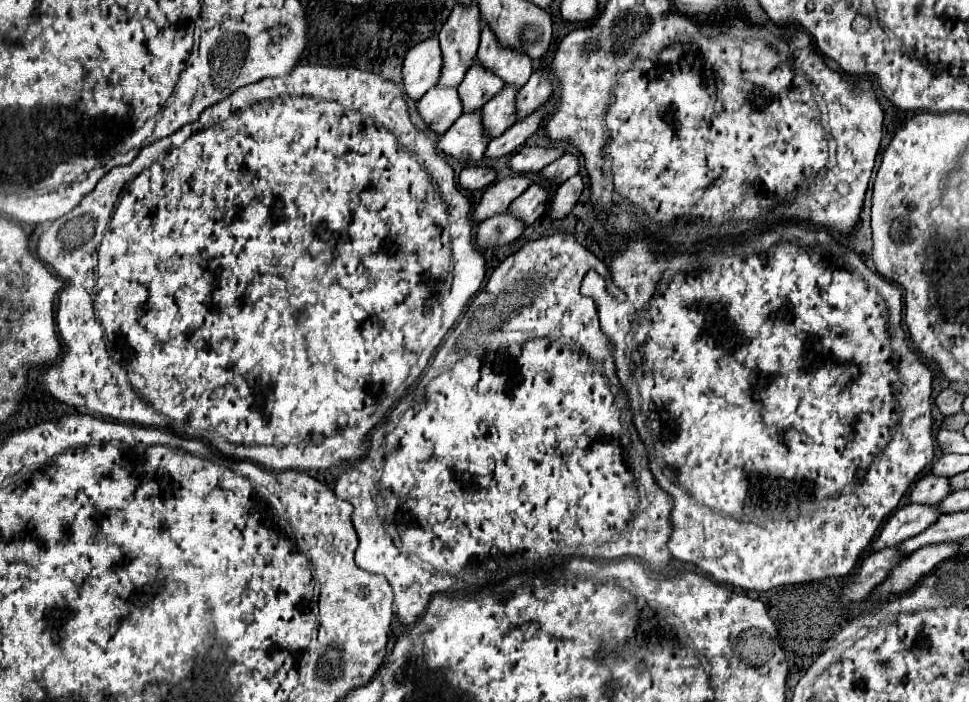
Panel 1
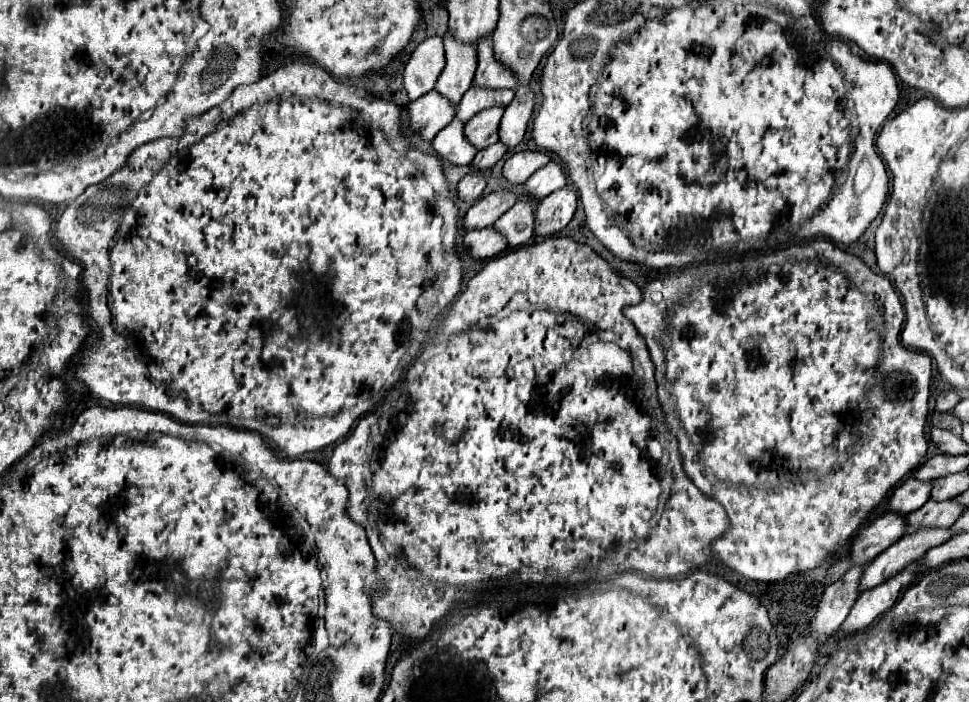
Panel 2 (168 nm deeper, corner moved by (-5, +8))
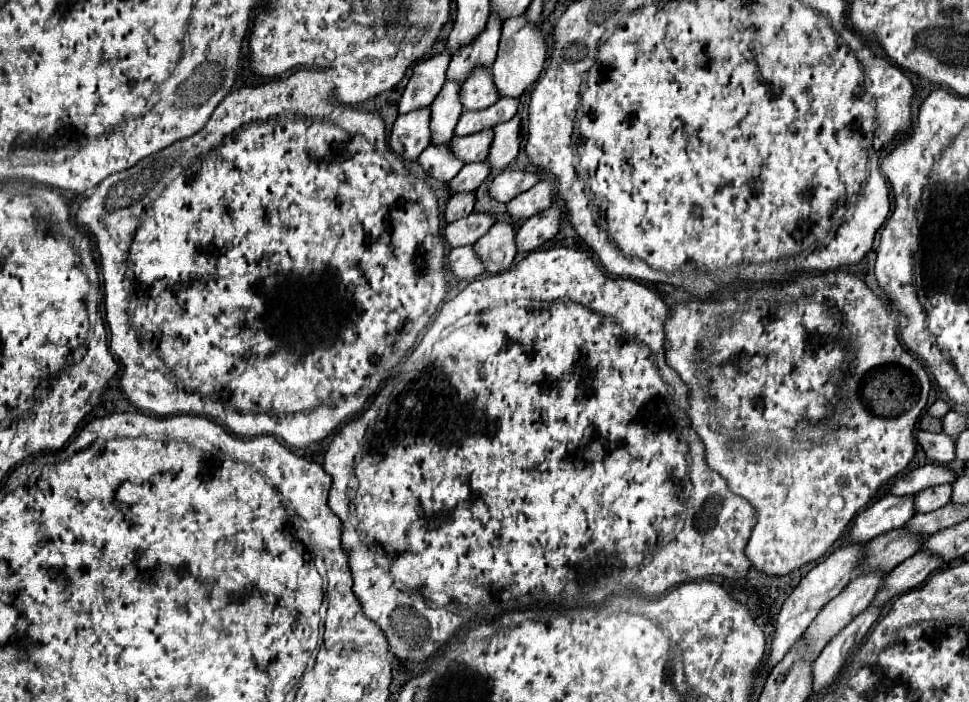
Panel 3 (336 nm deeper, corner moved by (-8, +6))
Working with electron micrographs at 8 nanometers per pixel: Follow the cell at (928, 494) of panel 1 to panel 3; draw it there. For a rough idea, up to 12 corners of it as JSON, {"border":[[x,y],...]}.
{"border":[[886,494],[856,516],[846,542],[904,526],[914,496]]}

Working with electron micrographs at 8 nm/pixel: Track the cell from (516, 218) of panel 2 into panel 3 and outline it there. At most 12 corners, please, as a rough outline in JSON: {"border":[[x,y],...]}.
{"border":[[496,222],[474,246],[490,274],[514,262],[514,222]]}

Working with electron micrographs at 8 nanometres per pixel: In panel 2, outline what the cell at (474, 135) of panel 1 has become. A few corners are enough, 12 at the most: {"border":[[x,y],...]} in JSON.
{"border":[[453,118],[431,142],[439,158],[465,166],[477,150]]}

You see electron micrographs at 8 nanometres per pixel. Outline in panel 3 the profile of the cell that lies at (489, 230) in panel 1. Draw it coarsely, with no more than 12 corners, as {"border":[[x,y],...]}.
{"border":[[458,246],[448,256],[450,272],[462,280],[484,274],[474,246]]}

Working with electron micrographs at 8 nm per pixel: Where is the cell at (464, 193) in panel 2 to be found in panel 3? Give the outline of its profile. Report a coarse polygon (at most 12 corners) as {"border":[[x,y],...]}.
{"border":[[456,192],[446,204],[446,222],[468,216],[474,192]]}

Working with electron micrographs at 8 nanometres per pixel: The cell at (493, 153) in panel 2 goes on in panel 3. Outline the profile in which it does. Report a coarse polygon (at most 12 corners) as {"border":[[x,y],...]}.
{"border":[[470,162],[450,180],[450,192],[474,192],[490,164]]}

